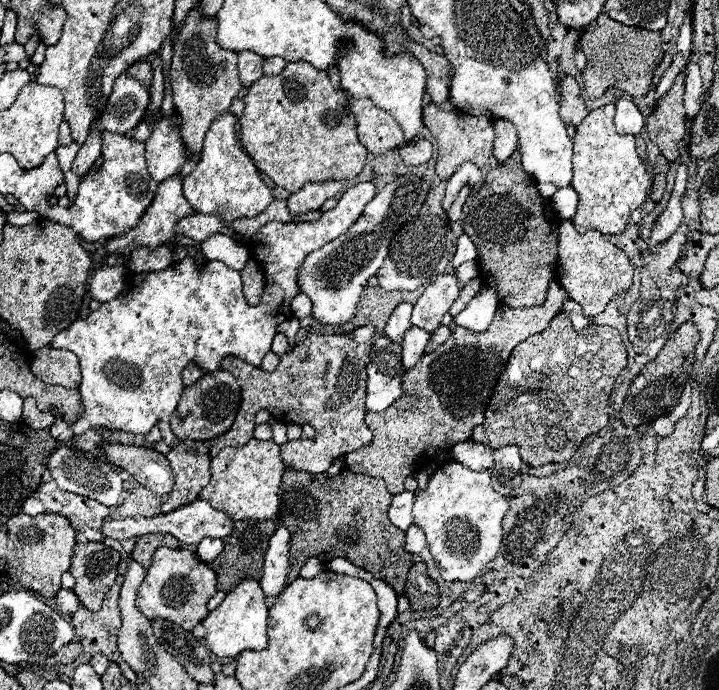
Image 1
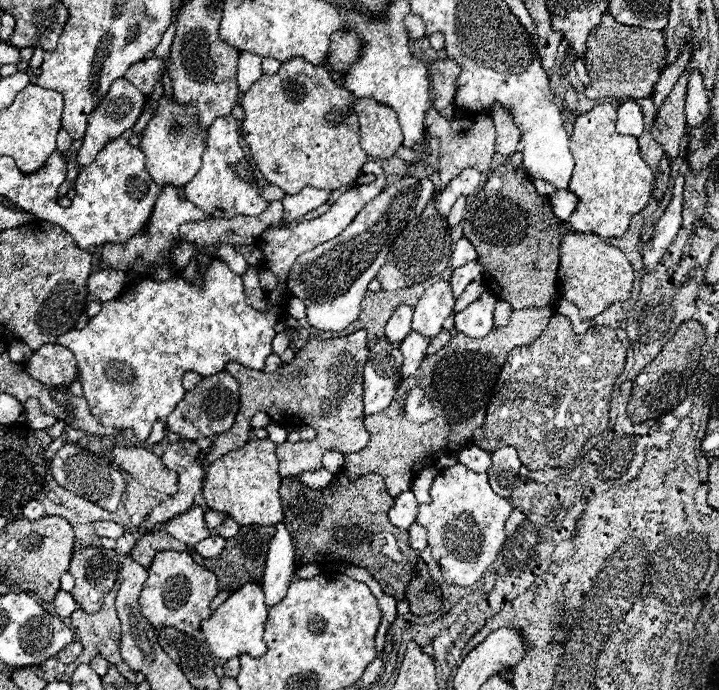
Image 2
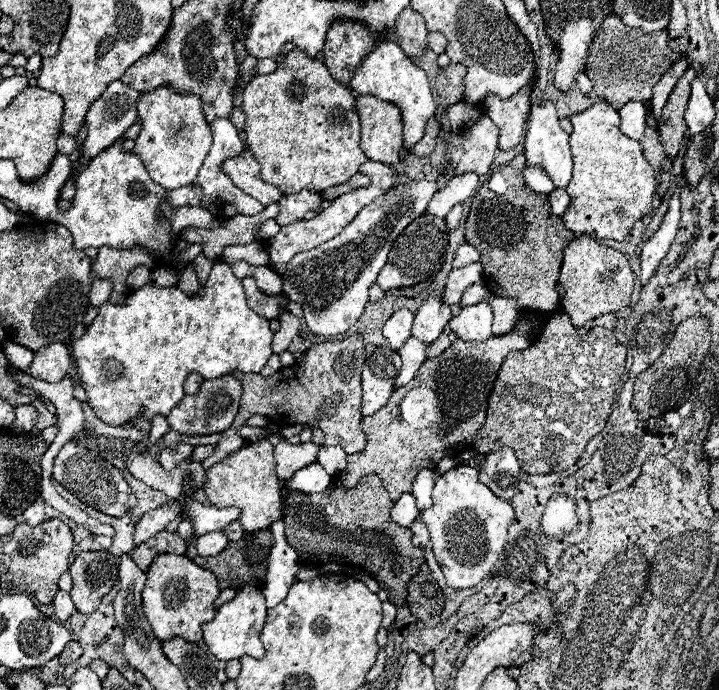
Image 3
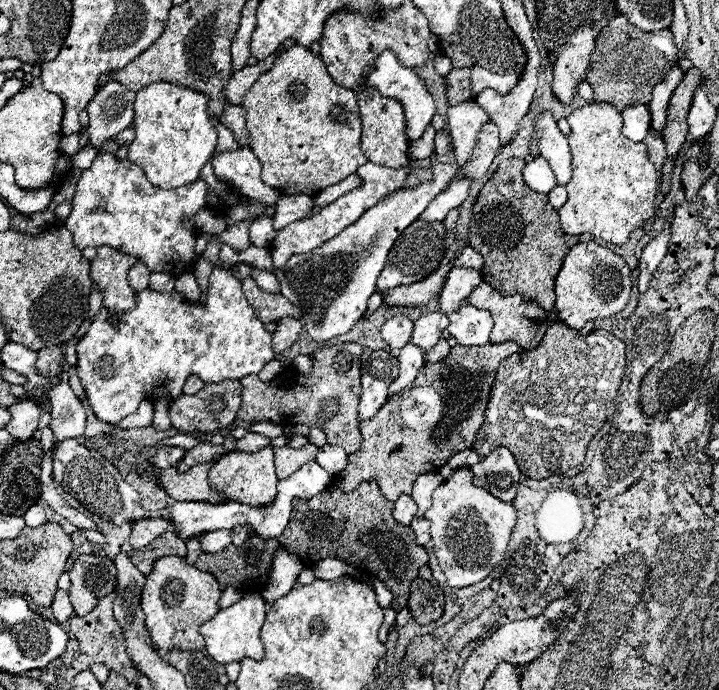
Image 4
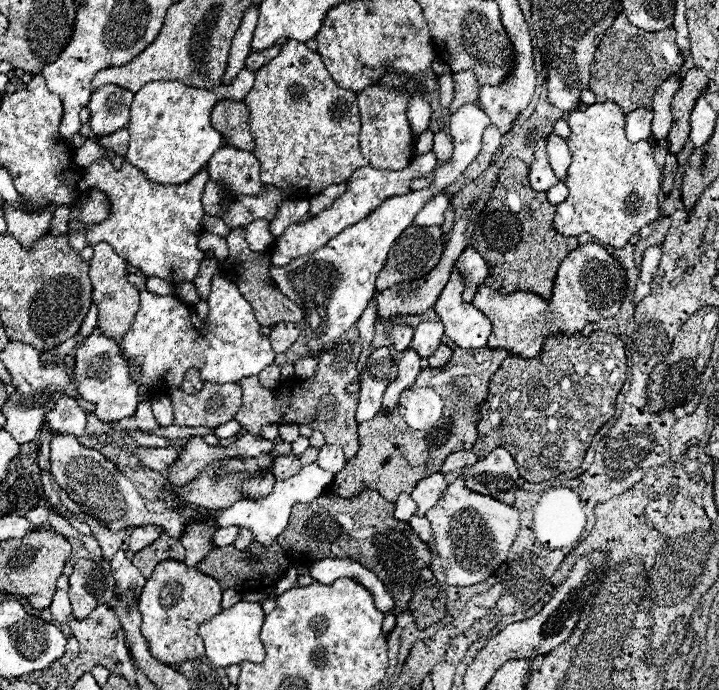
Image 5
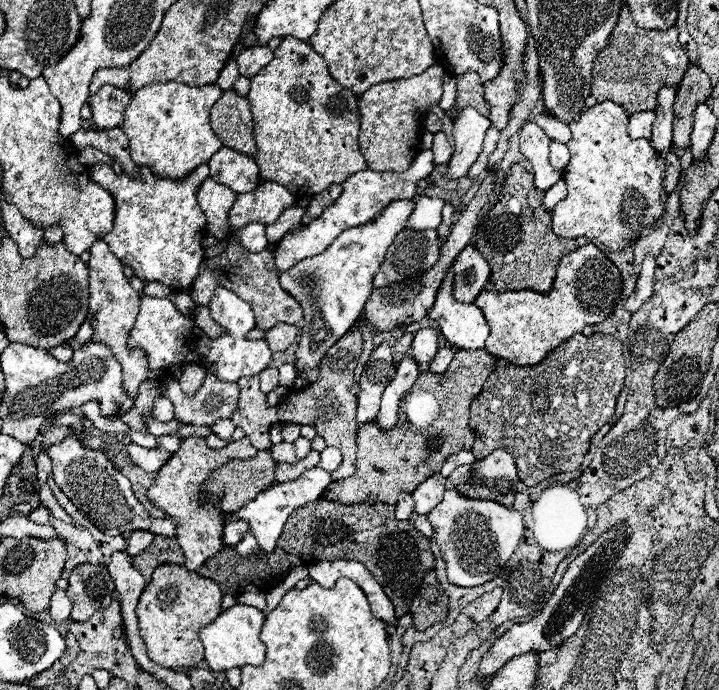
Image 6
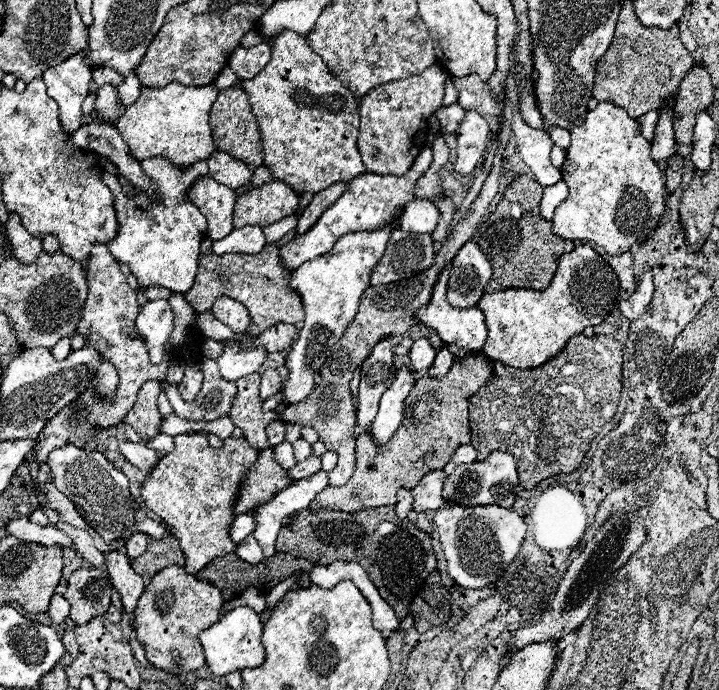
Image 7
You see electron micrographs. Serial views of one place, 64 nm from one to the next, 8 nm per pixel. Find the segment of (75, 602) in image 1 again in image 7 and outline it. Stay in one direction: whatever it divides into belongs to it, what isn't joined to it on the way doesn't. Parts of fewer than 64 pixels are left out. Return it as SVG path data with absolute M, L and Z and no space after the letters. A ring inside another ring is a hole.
M54 594L52 600L50 600L50 608L48 608L48 616L52 618L52 622L60 624L60 622L64 622L68 618L68 614L70 614L68 600L64 596L60 596L60 594Z

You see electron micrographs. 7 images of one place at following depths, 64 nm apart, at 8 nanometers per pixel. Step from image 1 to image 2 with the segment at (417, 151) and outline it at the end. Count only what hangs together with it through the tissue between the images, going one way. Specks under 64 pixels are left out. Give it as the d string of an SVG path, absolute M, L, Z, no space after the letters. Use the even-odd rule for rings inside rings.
M400 146L398 148L398 152L396 152L396 156L398 158L402 158L402 160L406 160L406 162L412 162L412 160L422 160L424 156L428 156L428 150L410 150L410 148L404 148L404 146Z

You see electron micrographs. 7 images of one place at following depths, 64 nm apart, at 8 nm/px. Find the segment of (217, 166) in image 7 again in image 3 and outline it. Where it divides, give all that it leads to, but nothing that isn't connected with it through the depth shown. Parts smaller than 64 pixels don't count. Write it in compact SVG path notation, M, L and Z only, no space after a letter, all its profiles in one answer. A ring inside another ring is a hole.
M248 148L242 150L238 156L224 160L222 168L224 168L224 172L228 172L228 178L242 192L256 196L256 200L260 200L260 204L264 204L264 206L278 202L284 196L276 186L260 180L260 164L256 162L256 158L252 156L252 152Z

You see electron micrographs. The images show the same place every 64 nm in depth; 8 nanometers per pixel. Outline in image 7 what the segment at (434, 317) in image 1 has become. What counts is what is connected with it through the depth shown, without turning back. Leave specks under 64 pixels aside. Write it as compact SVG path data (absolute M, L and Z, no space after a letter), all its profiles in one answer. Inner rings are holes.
M418 338L410 348L410 364L414 372L428 370L436 358L436 350L430 346L428 338Z

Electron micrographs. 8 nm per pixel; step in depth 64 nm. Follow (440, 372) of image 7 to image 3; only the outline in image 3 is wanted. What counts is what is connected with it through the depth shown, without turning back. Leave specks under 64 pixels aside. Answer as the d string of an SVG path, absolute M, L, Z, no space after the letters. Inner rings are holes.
M440 334L440 338L438 338L434 344L430 344L430 346L428 346L426 356L428 356L428 358L436 358L436 356L440 356L448 346L450 346L448 336L446 336L446 334Z

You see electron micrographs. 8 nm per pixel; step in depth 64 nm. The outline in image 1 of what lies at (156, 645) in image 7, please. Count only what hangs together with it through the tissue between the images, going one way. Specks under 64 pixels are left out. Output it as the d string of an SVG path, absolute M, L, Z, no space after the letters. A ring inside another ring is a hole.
M160 548L152 556L152 564L148 568L148 574L138 588L138 600L136 606L144 612L148 620L172 620L174 624L180 624L182 628L192 630L196 624L200 624L208 616L208 600L216 594L216 574L206 564L194 558L190 550L172 550L172 548Z

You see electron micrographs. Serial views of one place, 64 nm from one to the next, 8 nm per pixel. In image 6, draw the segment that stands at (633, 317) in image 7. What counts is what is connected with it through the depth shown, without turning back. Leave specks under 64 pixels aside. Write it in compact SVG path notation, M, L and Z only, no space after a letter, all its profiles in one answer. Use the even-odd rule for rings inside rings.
M648 256L644 262L642 262L642 272L638 276L638 282L636 282L636 290L634 294L630 294L630 298L624 302L624 308L630 312L630 314L636 314L638 308L650 300L652 296L652 290L654 290L654 270L656 270L656 260L654 256Z

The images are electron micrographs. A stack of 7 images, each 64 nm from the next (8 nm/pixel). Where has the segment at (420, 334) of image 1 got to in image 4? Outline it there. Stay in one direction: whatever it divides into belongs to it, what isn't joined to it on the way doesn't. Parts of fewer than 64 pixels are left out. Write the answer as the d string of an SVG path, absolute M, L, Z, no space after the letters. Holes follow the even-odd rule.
M408 342L398 354L398 362L400 362L400 376L390 384L388 398L400 394L404 388L408 388L416 380L420 368L424 366L424 352L412 342Z

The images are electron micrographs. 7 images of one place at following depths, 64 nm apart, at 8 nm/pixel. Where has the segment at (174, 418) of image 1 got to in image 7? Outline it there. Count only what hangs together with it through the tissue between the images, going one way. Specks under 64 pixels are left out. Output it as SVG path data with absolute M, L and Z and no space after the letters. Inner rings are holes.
M202 358L200 370L204 372L204 384L202 384L202 392L196 396L192 404L186 404L180 398L178 386L172 386L166 382L166 396L174 408L174 414L194 422L200 422L200 420L212 422L216 418L228 416L228 410L236 396L236 384L220 376L220 370L214 358Z

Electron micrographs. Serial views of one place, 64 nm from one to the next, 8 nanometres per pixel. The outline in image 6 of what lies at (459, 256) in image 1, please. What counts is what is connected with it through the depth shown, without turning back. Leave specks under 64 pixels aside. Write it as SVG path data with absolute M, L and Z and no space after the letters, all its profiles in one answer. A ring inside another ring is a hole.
M468 244L452 264L454 268L454 298L462 304L474 302L490 278L490 266L484 256Z

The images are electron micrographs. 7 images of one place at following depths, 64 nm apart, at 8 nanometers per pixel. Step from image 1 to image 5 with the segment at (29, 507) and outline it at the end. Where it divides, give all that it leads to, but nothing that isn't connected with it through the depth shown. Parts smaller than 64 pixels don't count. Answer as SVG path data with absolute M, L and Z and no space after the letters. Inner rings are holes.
M36 506L36 508L32 508L32 510L26 514L26 518L28 518L32 524L36 524L36 526L46 524L46 520L48 520L48 508Z

